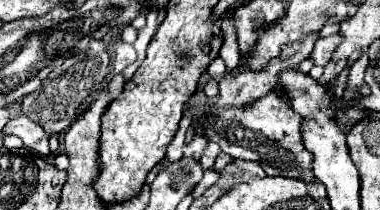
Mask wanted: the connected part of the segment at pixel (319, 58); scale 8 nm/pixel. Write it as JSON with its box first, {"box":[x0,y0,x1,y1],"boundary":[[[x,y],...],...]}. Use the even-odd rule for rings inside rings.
{"box":[309,34,339,66],"boundary":[[[333,34],[333,36],[329,36],[329,38],[319,38],[319,40],[315,42],[315,48],[313,48],[313,52],[309,54],[309,58],[313,60],[315,66],[325,66],[327,60],[331,60],[331,54],[333,54],[333,50],[335,50],[337,46],[339,46],[339,36],[337,36],[337,34]]]}

